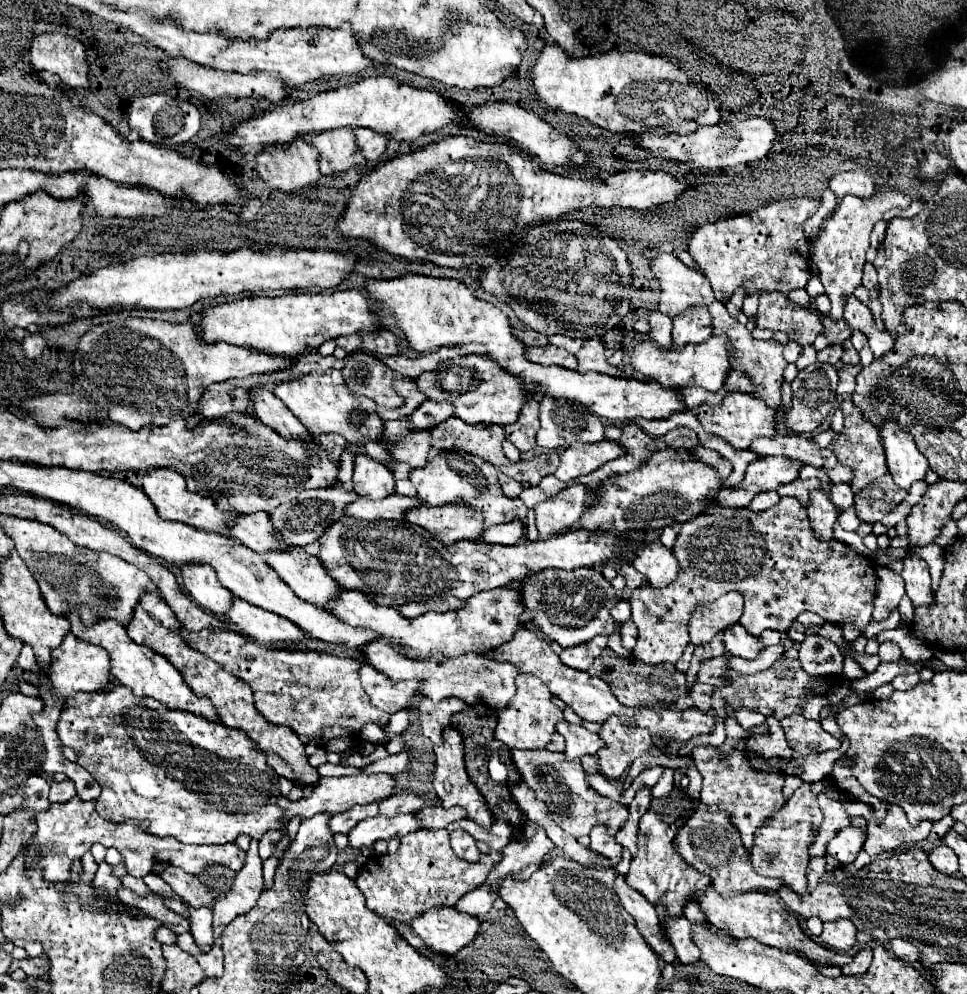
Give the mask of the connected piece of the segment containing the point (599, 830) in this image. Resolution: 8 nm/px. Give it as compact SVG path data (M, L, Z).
M594 827L590 831L590 849L594 849L596 853L608 857L612 861L612 865L620 863L620 855L622 855L622 847L614 841L614 837L610 837L604 827Z

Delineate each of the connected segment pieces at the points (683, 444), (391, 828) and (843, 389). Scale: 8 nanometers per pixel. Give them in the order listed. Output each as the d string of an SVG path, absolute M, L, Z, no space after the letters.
M678 427L668 431L668 435L664 435L664 441L672 449L694 449L700 445L698 435L688 427Z
M380 815L368 817L360 821L350 833L348 833L348 845L352 849L364 849L372 847L378 839L392 839L392 837L404 837L410 831L420 829L416 819L412 815L398 815L392 819L384 819Z
M844 365L838 375L840 375L840 383L838 383L838 395L850 395L854 393L856 387L856 375L860 373L860 365Z

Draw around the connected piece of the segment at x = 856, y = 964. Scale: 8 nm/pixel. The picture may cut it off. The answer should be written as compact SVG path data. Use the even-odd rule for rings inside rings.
M864 947L852 959L852 963L842 967L842 975L864 975L872 963L872 947Z

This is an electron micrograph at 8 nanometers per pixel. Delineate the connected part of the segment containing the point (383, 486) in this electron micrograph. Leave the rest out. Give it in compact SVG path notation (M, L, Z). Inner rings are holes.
M356 455L354 491L364 491L370 499L384 499L394 493L394 475L386 465L366 455Z

